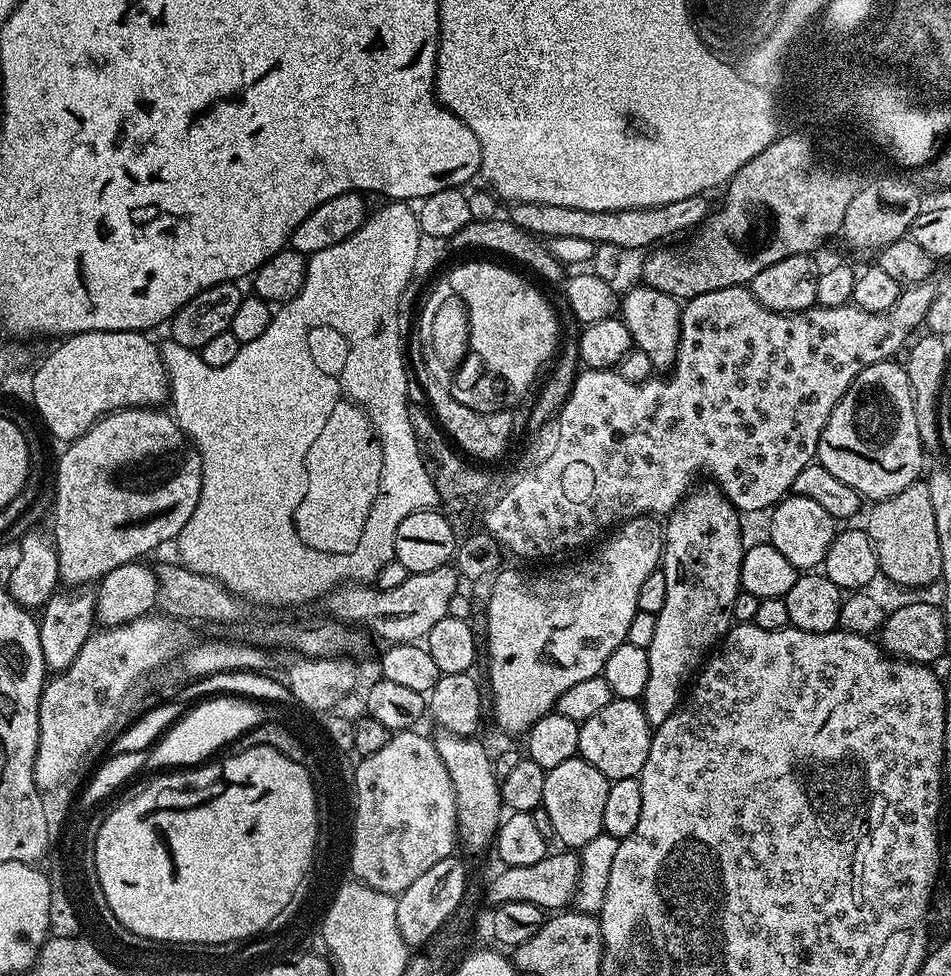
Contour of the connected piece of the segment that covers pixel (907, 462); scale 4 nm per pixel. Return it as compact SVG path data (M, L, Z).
M892 359L866 366L850 382L846 394L834 406L816 447L818 463L868 502L890 498L921 479L924 455L926 449L914 418L908 375L903 364Z

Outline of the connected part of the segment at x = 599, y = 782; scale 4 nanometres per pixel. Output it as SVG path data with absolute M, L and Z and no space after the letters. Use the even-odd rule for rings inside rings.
M579 754L571 756L570 758L566 758L566 762L561 762L558 766L554 766L553 768L547 769L546 771L546 782L548 785L545 787L544 792L542 794L542 805L545 810L550 814L551 825L554 826L554 834L556 835L556 840L559 841L565 849L568 850L581 850L586 846L588 842L597 838L599 834L604 832L604 823L602 822L602 814L606 807L606 794L608 793L608 785L610 781L604 777L602 774L602 770L594 770L594 766L590 766L590 762L586 762Z

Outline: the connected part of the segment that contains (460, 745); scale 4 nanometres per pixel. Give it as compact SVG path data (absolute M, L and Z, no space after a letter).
M437 731L434 743L450 782L456 791L456 834L461 845L465 844L472 852L484 852L496 842L496 831L502 823L502 801L500 780L497 777L493 757L488 757L480 738L459 736L453 732Z

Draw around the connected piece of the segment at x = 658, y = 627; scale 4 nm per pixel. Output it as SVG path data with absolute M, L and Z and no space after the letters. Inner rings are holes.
M697 487L689 491L678 507L668 513L666 517L668 525L665 523L662 528L664 533L662 570L666 574L666 603L662 605L662 610L656 613L654 642L650 642L647 648L650 658L650 682L646 682L646 690L642 697L644 713L648 723L653 726L670 718L670 714L681 703L684 680L691 681L695 677L706 659L706 653L713 646L719 645L723 636L732 627L734 598L742 590L740 566L746 541L740 537L741 513L736 511L736 507L725 498L719 488L707 487L700 489Z

